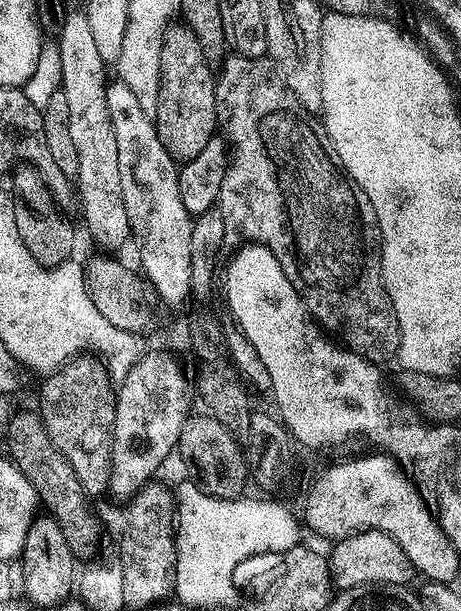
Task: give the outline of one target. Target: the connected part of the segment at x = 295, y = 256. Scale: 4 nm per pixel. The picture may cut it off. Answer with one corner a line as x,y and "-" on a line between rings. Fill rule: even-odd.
230,53
220,63
215,81
217,83
217,91
215,92
217,125
227,143
229,152
229,166
225,169
219,199
219,208
223,212
223,220
225,221
226,239
245,238
241,240
248,240
250,243
268,248
275,256
275,260
279,260
279,264
283,268
287,280
291,280
295,292
299,292
299,296
304,300
306,311
330,335
336,336
348,349
359,355
360,358
366,358
368,362
392,363
396,359
397,349
401,343
401,333
393,301
389,299
389,294
385,291
385,281
381,275
381,229
377,223
375,208
371,208
371,200
367,200
367,192
363,192
363,188
359,188
359,184
355,184
355,180
343,168
324,125
317,123
316,126
313,123
316,122
314,115
307,113
303,104
299,104
299,100
290,92
289,85
281,77
281,71
278,70
276,62
268,57
252,58
251,56

